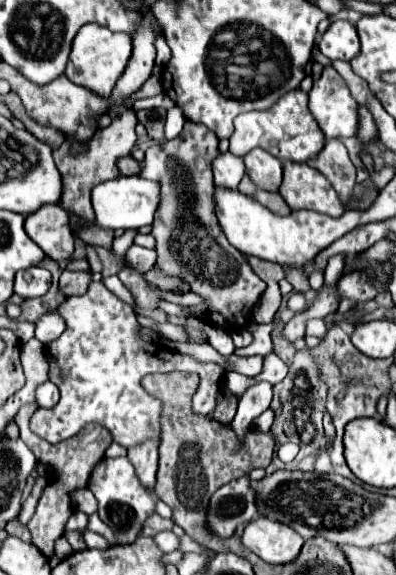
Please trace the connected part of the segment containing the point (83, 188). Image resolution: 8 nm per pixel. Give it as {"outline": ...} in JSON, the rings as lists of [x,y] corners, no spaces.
{"outline":[[[127,109],[125,113],[121,113],[119,117],[113,119],[113,123],[105,129],[97,129],[95,135],[87,141],[87,151],[83,153],[71,153],[71,145],[77,143],[77,139],[73,139],[71,135],[65,139],[65,143],[53,151],[53,159],[55,165],[63,177],[63,195],[61,195],[61,205],[67,211],[73,211],[75,215],[79,215],[81,219],[93,223],[93,209],[91,209],[91,189],[103,181],[115,179],[117,173],[117,165],[115,161],[123,155],[129,155],[133,145],[135,145],[135,127],[137,127],[137,115],[135,109]]]}

